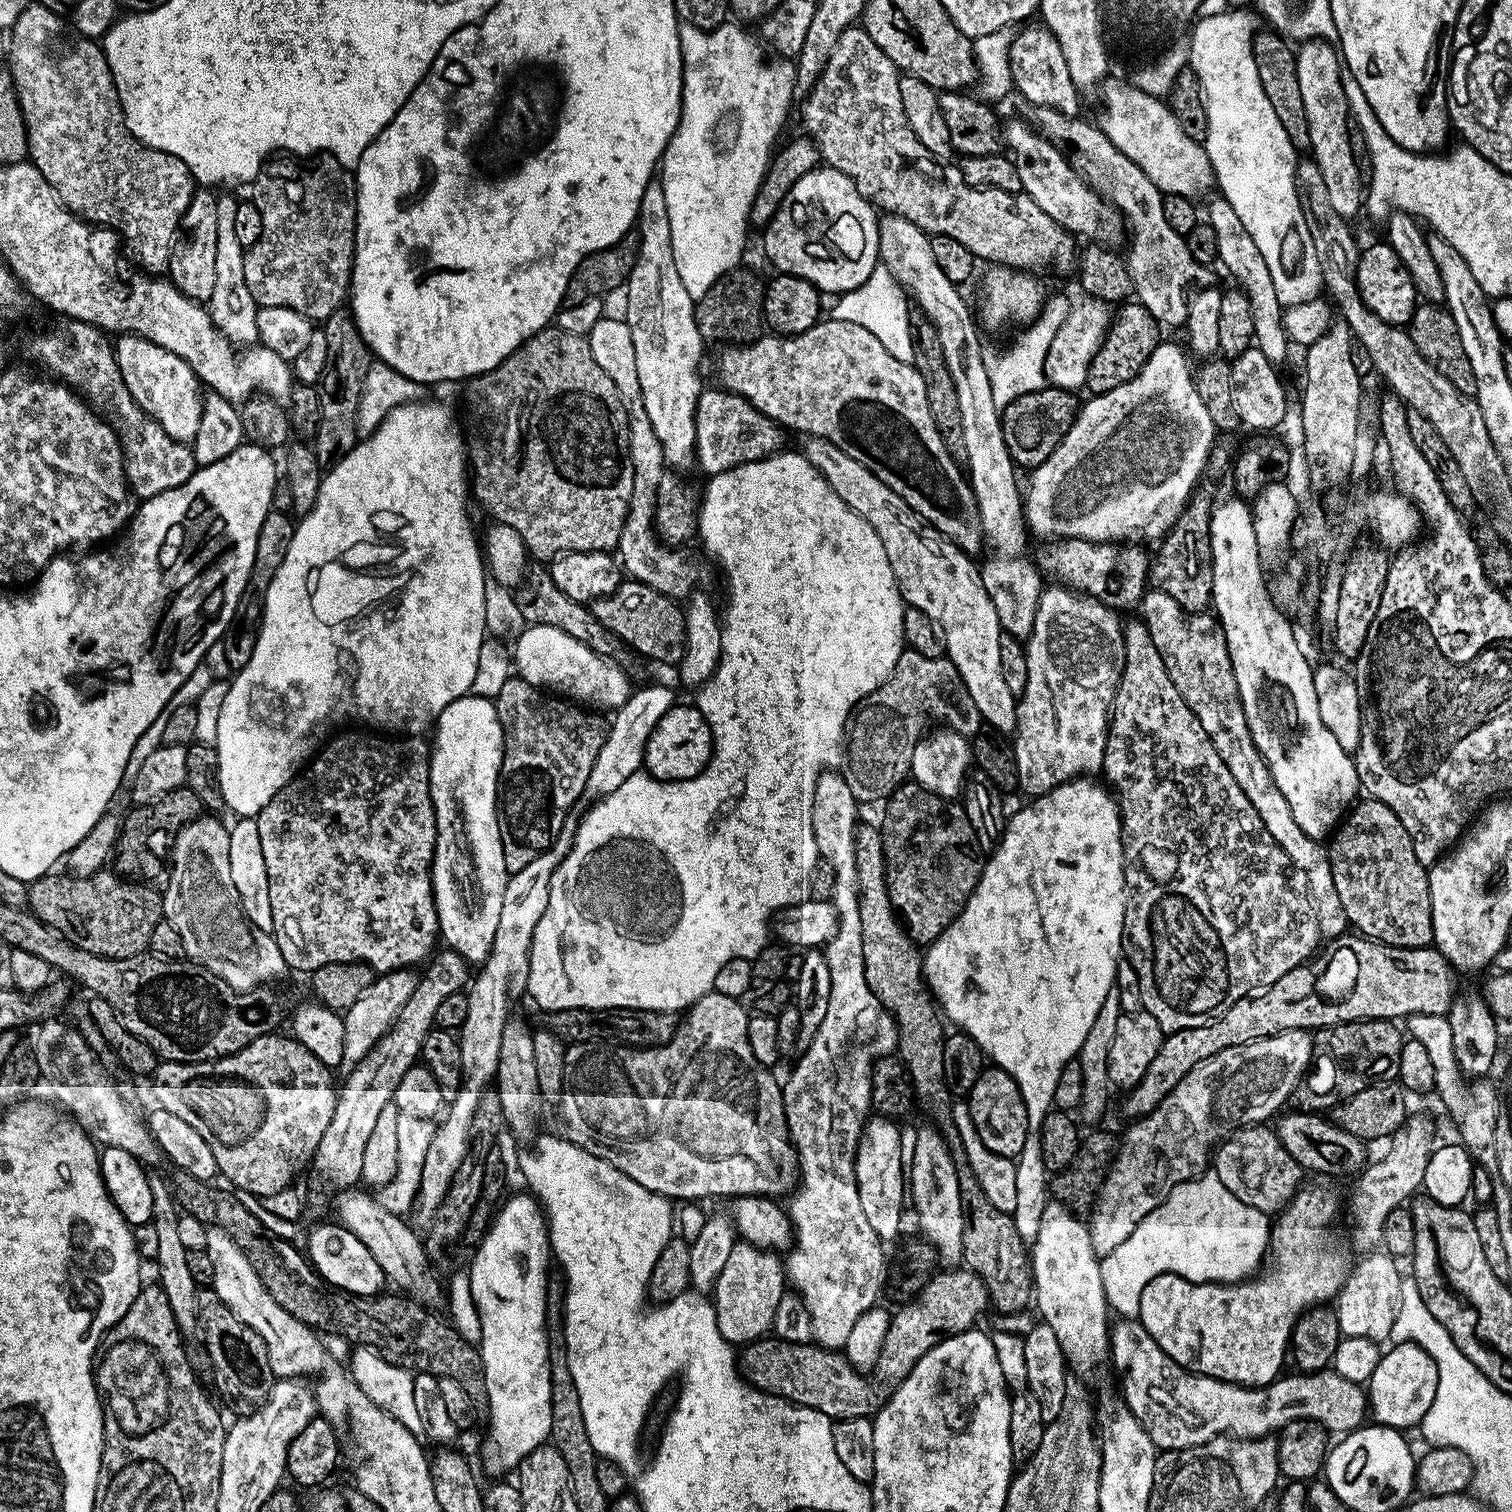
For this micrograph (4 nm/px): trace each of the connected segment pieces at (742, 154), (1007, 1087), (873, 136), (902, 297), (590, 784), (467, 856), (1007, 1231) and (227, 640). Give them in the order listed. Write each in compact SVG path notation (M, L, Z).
M725 22L717 28L702 29L681 23L680 45L682 46L682 110L680 121L664 151L664 158L658 165L658 179L666 194L666 214L670 214L670 246L674 246L674 263L678 265L678 274L682 278L682 286L686 286L686 294L692 301L698 301L727 274L741 263L740 255L744 252L744 243L748 240L750 225L748 215L754 202L754 194L758 194L758 186L768 169L768 162L777 147L776 139L784 128L784 119L788 116L788 107L792 104L792 96L796 92L796 65L788 58L764 60L765 49L758 43L757 37L747 32L739 23Z
M985 1067L978 1082L974 1082L971 1092L968 1093L966 1103L970 1118L974 1122L974 1130L978 1130L978 1138L982 1138L982 1146L986 1146L986 1150L994 1150L994 1154L999 1156L1019 1157L1019 1152L1028 1140L1030 1125L1026 1118L1022 1094L1014 1078L1010 1078L1010 1074L1006 1074L1001 1068Z
M853 26L841 34L830 54L830 58L826 62L826 66L820 71L820 77L816 80L812 91L807 93L805 100L808 101L804 104L805 129L803 128L803 131L815 142L816 148L820 151L821 161L827 167L837 168L839 172L849 176L858 186L858 190L877 209L894 216L906 217L910 222L914 222L914 226L918 226L923 232L927 232L929 237L945 236L946 238L954 238L957 242L962 242L962 246L966 246L966 250L970 250L976 256L977 261L992 260L988 262L996 266L1015 268L1017 270L1037 270L1036 268L1052 267L1064 272L1071 264L1073 267L1078 260L1078 245L1075 244L1077 241L1074 239L1073 233L1062 227L1058 222L1054 222L1054 218L1050 218L1050 214L1046 214L1046 210L1041 210L1038 207L1038 202L1034 202L1034 198L1027 196L1023 190L1019 192L1003 192L993 188L971 188L962 178L959 167L943 168L940 165L943 163L937 157L928 155L926 146L922 146L922 142L918 142L918 138L914 138L914 130L910 130L910 122L906 120L906 110L902 108L900 78L901 73L894 66L894 62L890 62L890 58L886 58L886 54L882 50L878 50L878 42L874 42L874 38L870 38L870 34L865 32L863 27Z
M878 266L870 274L862 286L843 293L841 302L834 311L830 313L831 319L842 322L854 322L854 326L866 326L898 362L910 364L914 358L914 346L910 346L910 326L908 325L908 314L910 311L910 300L898 281L890 274L890 270Z
M648 684L645 688L640 688L631 693L627 702L621 708L615 709L613 720L608 724L608 736L602 742L602 750L598 750L598 758L594 758L594 770L590 770L590 778L584 787L584 796L599 798L608 796L626 778L630 778L634 773L644 768L644 755L650 734L662 722L665 714L674 707L672 692L664 684Z
M469 694L450 702L446 710L436 720L434 733L436 737L430 740L430 798L434 806L434 818L436 819L436 845L432 855L432 893L434 894L434 906L438 914L439 935L442 937L451 951L457 952L469 965L479 966L483 964L488 953L494 946L494 934L498 934L498 918L502 918L502 898L506 898L506 886L509 873L506 870L506 858L502 850L502 838L498 830L498 789L500 787L500 767L504 757L504 735L502 734L502 722L498 718L495 699Z
M857 823L856 837L854 838L854 856L858 862L858 886L860 887L860 917L862 918L862 962L866 974L866 986L878 998L878 1002L892 1016L892 1020L898 1028L898 1057L908 1075L915 1092L915 1099L928 1111L931 1123L942 1134L946 1146L950 1150L950 1158L954 1158L954 1166L958 1170L958 1190L962 1198L962 1214L964 1225L962 1226L962 1254L963 1263L982 1282L988 1291L991 1307L997 1308L997 1313L1012 1313L1025 1311L1033 1303L1034 1285L1032 1283L1032 1262L1026 1240L1020 1237L1016 1229L1013 1217L1007 1212L998 1210L986 1194L982 1194L982 1186L978 1186L978 1178L974 1178L974 1170L970 1170L966 1150L962 1146L962 1138L958 1134L958 1126L954 1126L952 1117L952 1105L954 1097L948 1091L944 1081L944 1067L942 1066L942 1050L944 1049L945 1021L938 1011L938 1005L924 979L924 957L915 940L908 936L908 931L901 924L899 916L896 915L896 907L890 902L888 893L888 879L886 878L886 858L884 857L884 833L879 827L872 824Z
M270 511L266 514L266 518L262 518L262 530L258 530L258 546L254 550L254 566L250 570L248 585L234 610L234 618L230 618L228 628L222 637L226 662L230 662L234 670L244 668L246 662L250 662L250 657L254 655L254 646L260 633L260 621L264 618L266 590L274 574L278 574L278 566L282 566L282 558L286 558L288 543L295 529L296 524L289 513Z

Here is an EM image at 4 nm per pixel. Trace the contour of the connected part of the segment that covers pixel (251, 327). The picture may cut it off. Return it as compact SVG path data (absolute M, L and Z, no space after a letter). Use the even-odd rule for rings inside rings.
M216 196L218 210L218 250L214 261L214 294L206 301L216 331L225 336L234 346L252 346L258 341L258 307L256 299L246 286L246 266L244 265L245 249L234 234L234 210L237 197Z

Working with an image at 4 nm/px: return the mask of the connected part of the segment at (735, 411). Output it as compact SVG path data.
M705 387L696 400L696 453L695 463L705 472L705 477L717 476L739 464L749 464L775 456L785 447L785 429L762 414L746 398L736 392L719 387Z

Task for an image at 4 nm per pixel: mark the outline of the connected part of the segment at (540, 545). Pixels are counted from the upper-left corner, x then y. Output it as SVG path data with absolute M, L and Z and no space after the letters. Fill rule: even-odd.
M557 326L546 327L531 336L521 348L514 350L514 354L507 356L498 366L494 366L494 370L471 377L466 387L468 389L464 392L463 423L466 425L470 492L475 503L477 500L493 516L491 519L495 523L510 526L510 530L518 530L529 553L535 559L536 556L540 559L537 561L548 562L566 552L611 553L620 543L622 526L626 522L630 506L630 494L634 494L634 466L628 453L628 412L620 400L614 382L610 382L610 374L606 374L606 370L602 370L602 366L594 362L594 354L590 354L587 339L576 333L566 333Z

